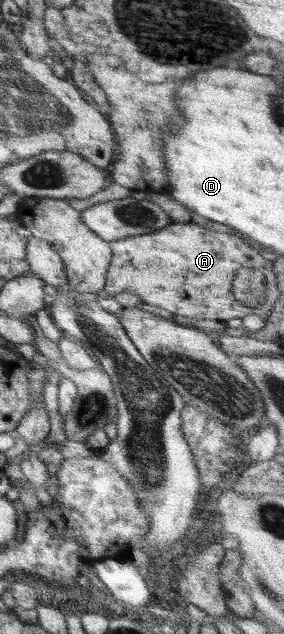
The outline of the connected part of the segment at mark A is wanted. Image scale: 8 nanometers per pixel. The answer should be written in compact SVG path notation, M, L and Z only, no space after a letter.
M182 223L172 224L168 228L161 228L150 234L112 241L110 247L113 256L103 288L104 292L110 296L128 290L137 294L146 304L166 309L175 316L200 318L200 320L226 322L230 319L243 319L252 315L250 307L246 308L243 302L232 298L230 294L232 281L234 274L240 268L264 268L266 260L254 248L250 248L246 242L242 242L236 236L218 234L198 224Z

